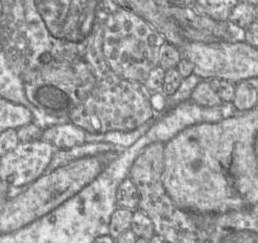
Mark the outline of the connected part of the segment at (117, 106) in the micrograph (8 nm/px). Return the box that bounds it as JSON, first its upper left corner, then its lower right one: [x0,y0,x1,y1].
[68,19,155,134]

